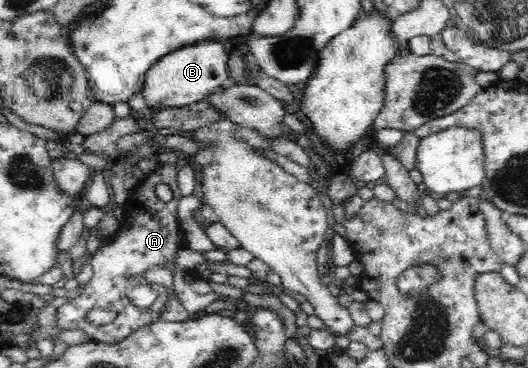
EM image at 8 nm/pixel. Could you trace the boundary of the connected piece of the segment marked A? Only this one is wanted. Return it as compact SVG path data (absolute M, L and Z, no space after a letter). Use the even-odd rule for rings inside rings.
M160 163L159 166L151 173L145 176L138 184L130 191L128 201L125 203L124 210L126 214L124 219L121 220L121 227L117 230L115 236L107 243L103 243L98 249L91 254L90 266L94 271L90 281L84 286L81 294L74 299L69 299L65 304L57 308L57 328L61 330L82 330L85 334L88 334L97 343L115 344L124 340L138 329L139 326L119 326L118 321L112 321L106 325L92 324L87 321L87 312L91 312L93 308L103 308L103 310L131 310L131 316L133 314L139 314L139 312L133 312L135 305L131 308L129 306L130 300L127 298L127 292L129 288L137 286L137 284L147 284L149 281L144 278L145 272L151 268L151 266L163 266L168 264L173 269L173 260L177 258L177 252L181 248L186 248L186 241L184 240L184 233L180 226L179 218L177 215L177 209L179 201L182 198L179 187L177 186L177 168L173 163ZM157 184L167 184L171 191L173 191L174 198L171 202L162 202L155 194L155 186Z

